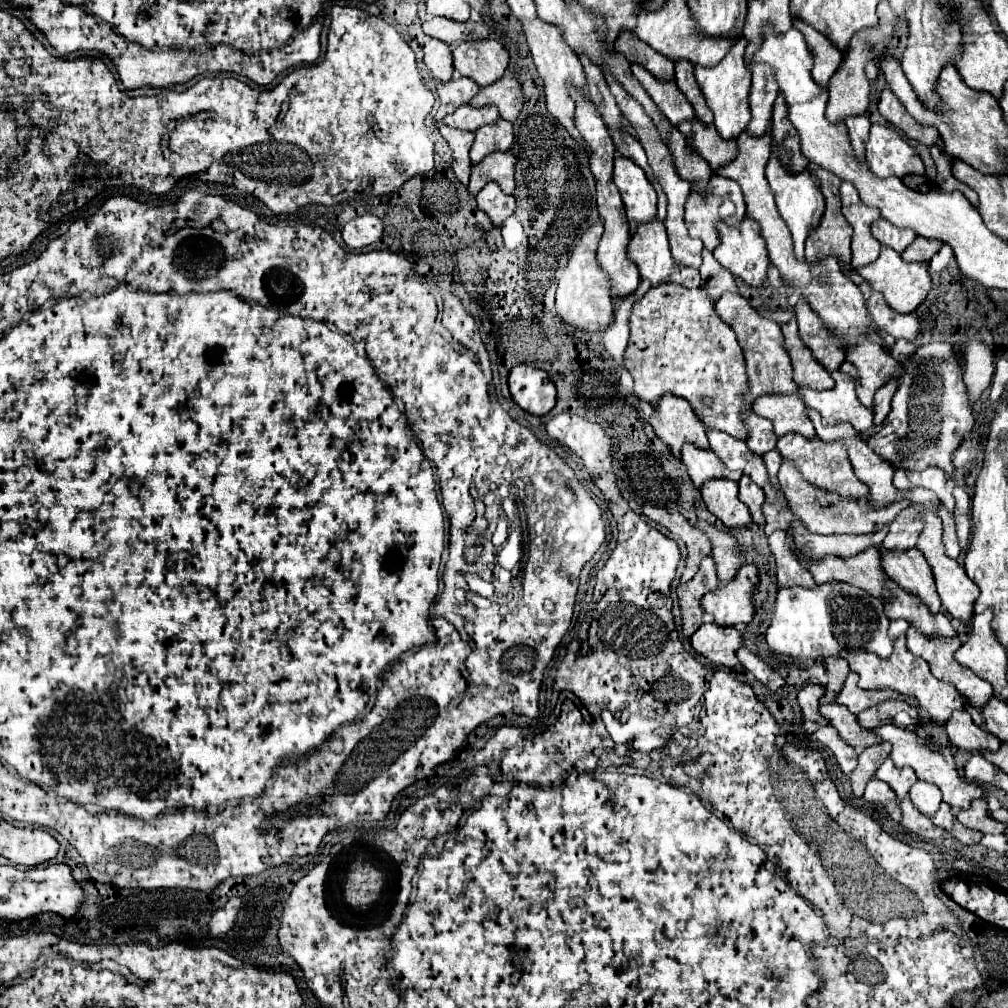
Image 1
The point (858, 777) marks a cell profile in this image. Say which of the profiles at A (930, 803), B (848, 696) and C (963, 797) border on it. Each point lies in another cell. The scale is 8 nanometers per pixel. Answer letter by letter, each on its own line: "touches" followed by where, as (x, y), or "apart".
A: apart
B: apart
C: touches (890, 746)

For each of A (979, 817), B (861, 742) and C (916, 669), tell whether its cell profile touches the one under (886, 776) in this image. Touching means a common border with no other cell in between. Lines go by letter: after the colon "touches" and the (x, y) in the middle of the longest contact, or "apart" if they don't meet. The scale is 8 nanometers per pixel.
A: apart
B: apart
C: apart

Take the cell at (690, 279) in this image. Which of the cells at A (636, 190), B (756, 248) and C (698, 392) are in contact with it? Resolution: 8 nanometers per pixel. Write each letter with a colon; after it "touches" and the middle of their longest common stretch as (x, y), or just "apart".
A: touches (645, 224)
B: apart
C: touches (668, 282)

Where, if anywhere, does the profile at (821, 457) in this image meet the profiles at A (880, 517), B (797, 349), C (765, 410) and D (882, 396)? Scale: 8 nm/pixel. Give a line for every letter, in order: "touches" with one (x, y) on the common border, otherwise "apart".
A: touches (819, 488)
B: apart
C: touches (799, 435)
D: apart

